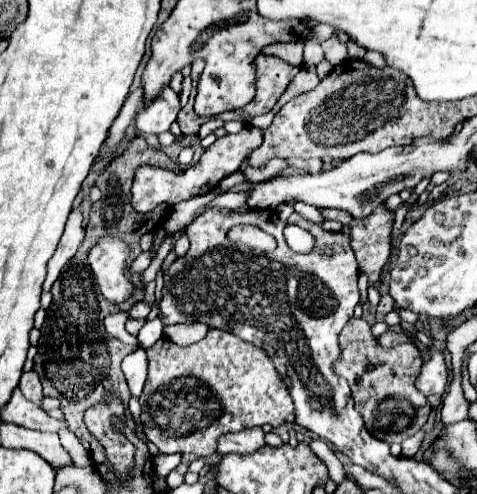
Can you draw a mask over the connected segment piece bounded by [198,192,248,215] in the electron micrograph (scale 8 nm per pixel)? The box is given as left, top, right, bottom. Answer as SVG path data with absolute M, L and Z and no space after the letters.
M226 192L223 195L218 196L208 207L205 207L198 213L198 215L204 213L208 209L212 209L212 207L226 207L232 210L236 208L246 205L248 200L248 193L247 192Z

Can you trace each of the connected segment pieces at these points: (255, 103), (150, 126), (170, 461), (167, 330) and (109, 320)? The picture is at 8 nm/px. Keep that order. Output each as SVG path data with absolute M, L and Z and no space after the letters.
M262 53L256 57L254 63L258 67L254 99L250 101L250 105L242 109L230 111L228 115L220 115L224 121L240 121L244 125L250 125L250 121L256 115L264 115L276 105L276 101L280 99L288 83L298 73L298 69L288 65L286 61L280 61L278 57L268 57Z
M164 87L160 97L156 97L152 105L138 111L136 129L144 131L146 135L160 135L162 131L170 131L170 125L176 121L178 111L180 111L178 95L170 87Z
M181 453L175 454L158 454L153 458L154 469L161 477L167 475L181 463Z
M182 323L182 325L168 325L164 327L164 337L176 341L178 345L190 345L200 341L208 333L208 325L204 323Z
M117 312L106 317L103 324L109 336L117 338L125 344L138 346L137 337L130 335L125 329L128 318L128 312Z

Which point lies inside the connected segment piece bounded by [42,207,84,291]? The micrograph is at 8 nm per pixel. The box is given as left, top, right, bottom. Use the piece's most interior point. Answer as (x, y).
(73, 234)

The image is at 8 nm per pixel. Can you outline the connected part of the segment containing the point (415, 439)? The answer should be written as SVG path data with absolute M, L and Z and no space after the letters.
M416 433L416 435L408 437L408 439L402 443L402 455L404 455L404 457L414 457L416 451L420 449L420 445L422 445L422 439L424 439L424 433Z

